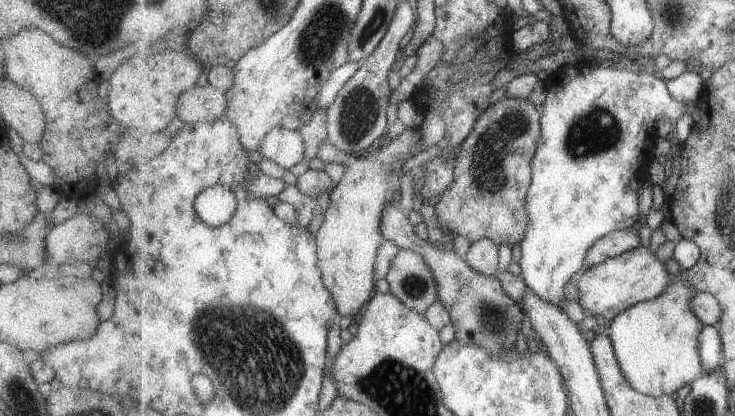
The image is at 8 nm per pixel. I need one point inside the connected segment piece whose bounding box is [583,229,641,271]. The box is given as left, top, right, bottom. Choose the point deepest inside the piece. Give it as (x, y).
(616, 243)

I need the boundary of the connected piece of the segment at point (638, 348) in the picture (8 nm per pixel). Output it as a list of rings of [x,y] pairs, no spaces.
[[[680,268],[679,273],[675,276],[671,275],[671,282],[661,296],[654,300],[643,301],[625,310],[608,325],[607,335],[612,339],[617,360],[621,364],[621,370],[623,370],[627,382],[637,392],[648,396],[676,396],[677,390],[683,388],[685,384],[692,384],[705,373],[699,352],[699,334],[701,334],[705,325],[691,310],[691,300],[698,293],[687,286],[687,282],[683,280],[682,272],[683,270]]]

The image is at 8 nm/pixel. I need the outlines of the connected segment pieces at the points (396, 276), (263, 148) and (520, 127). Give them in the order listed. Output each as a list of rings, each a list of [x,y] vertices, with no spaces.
[[[400,248],[385,279],[390,292],[405,306],[422,314],[426,314],[429,306],[439,300],[437,276],[425,256],[415,250]]]
[[[275,126],[257,150],[262,158],[288,170],[306,160],[303,136],[299,131],[281,126]]]
[[[506,96],[502,97],[498,102],[495,102],[494,105],[490,105],[489,108],[485,110],[485,113],[481,114],[480,118],[477,120],[475,129],[469,134],[469,138],[463,142],[461,151],[458,153],[457,160],[455,161],[454,185],[449,186],[449,188],[445,190],[442,194],[442,199],[435,206],[438,222],[440,223],[439,226],[441,230],[444,231],[444,234],[446,234],[446,230],[453,230],[453,232],[457,230],[457,236],[466,237],[471,244],[481,238],[491,238],[491,240],[495,240],[499,245],[507,243],[509,246],[513,246],[516,243],[521,244],[523,242],[523,238],[525,238],[525,234],[527,234],[527,230],[529,230],[529,224],[531,224],[529,208],[527,208],[527,198],[529,188],[531,188],[531,184],[533,184],[533,180],[531,180],[531,178],[533,178],[533,158],[535,158],[542,136],[542,125],[540,122],[542,114],[542,110],[537,108],[530,99],[508,98]]]

